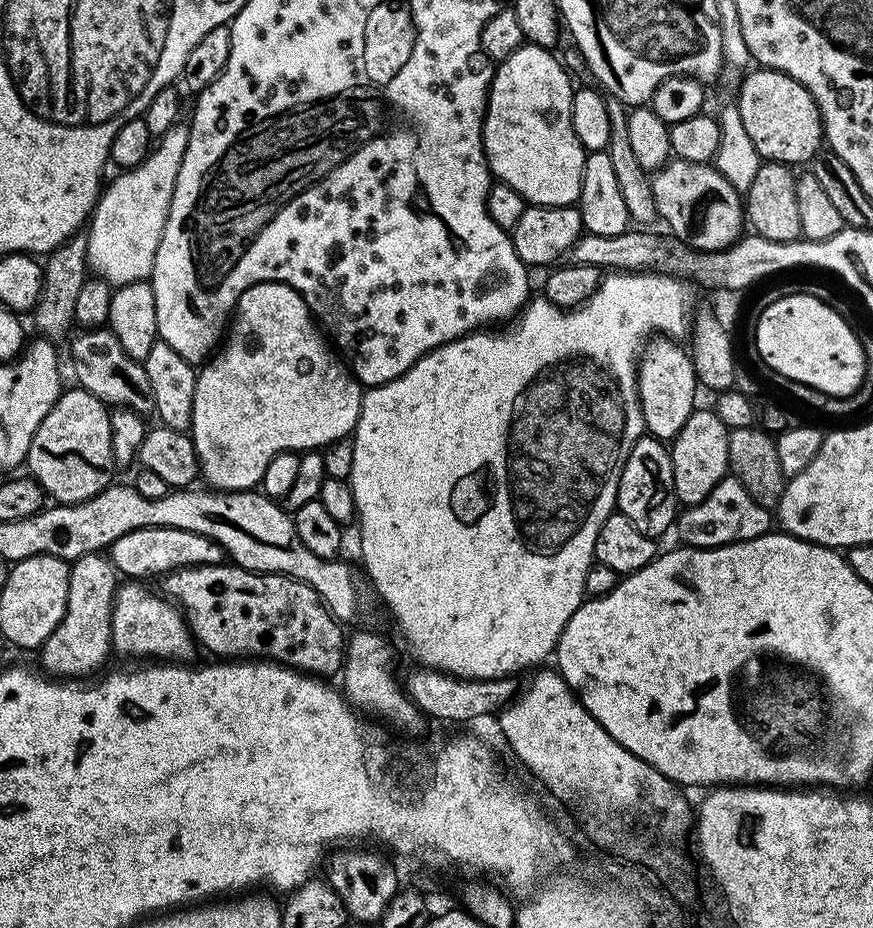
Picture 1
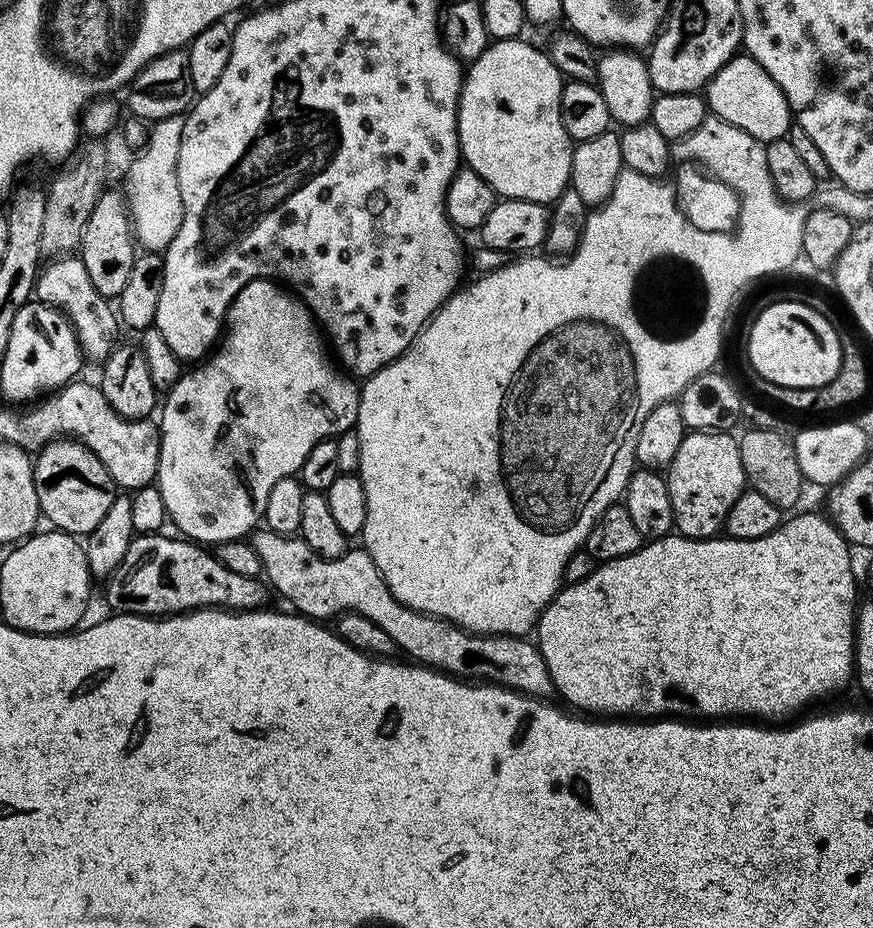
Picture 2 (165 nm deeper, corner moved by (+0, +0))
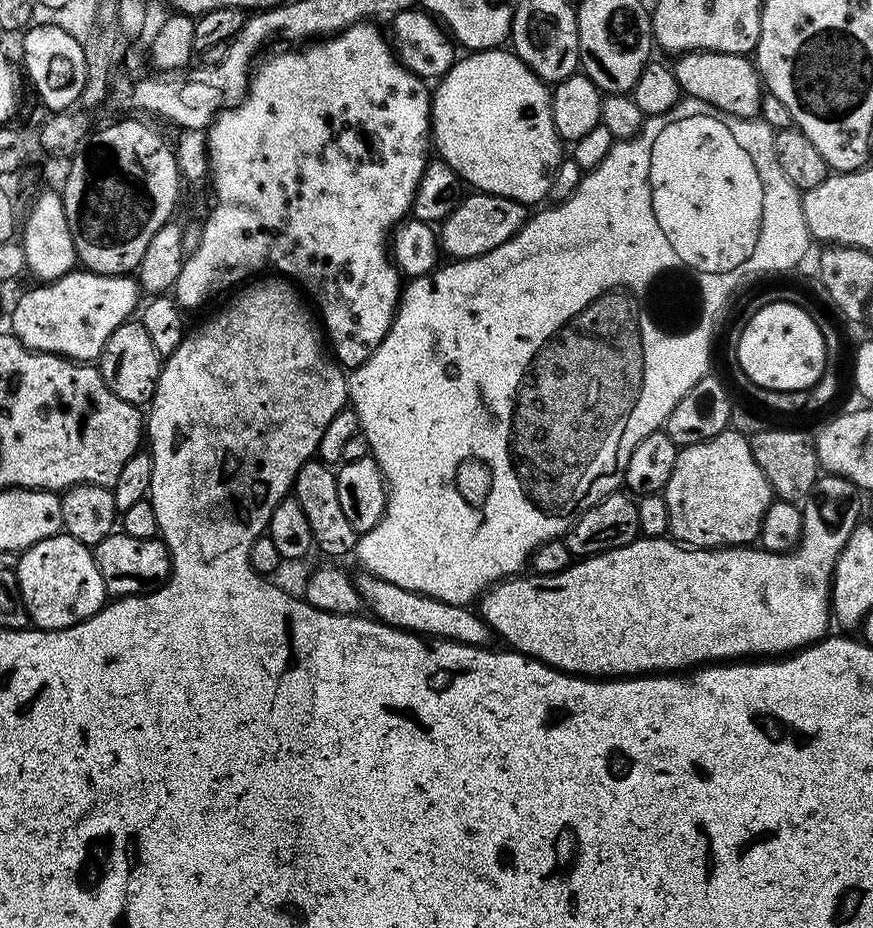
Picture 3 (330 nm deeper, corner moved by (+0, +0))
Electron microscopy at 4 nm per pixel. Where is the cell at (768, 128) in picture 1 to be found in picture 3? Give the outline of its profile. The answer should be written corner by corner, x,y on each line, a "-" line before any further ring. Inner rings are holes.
685,52
675,57
674,67
681,93
706,102
725,116
752,118
759,113
762,95
760,71
748,56
721,52

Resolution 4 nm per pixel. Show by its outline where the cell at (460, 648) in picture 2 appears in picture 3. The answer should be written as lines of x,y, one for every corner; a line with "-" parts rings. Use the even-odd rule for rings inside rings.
361,571
359,575
355,577
355,582
361,601
366,605
367,611
384,624
400,628
403,632
417,633
425,638
457,640
463,644
484,646
491,641
488,639
493,639
492,627
480,617
479,611
471,607
442,602
414,590
402,590
402,586
394,586
394,582
386,582
382,578
371,576
369,572

